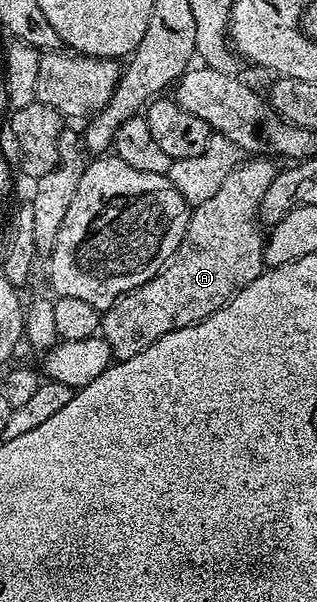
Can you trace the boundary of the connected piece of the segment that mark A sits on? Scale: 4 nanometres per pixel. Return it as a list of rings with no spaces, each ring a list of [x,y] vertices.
[[[262,155],[243,160],[237,169],[230,172],[228,179],[224,179],[220,191],[216,191],[212,199],[204,199],[204,203],[193,206],[184,239],[165,267],[152,279],[148,279],[148,283],[119,297],[102,313],[100,335],[108,343],[111,358],[115,362],[132,359],[132,355],[140,355],[144,347],[152,347],[152,343],[168,335],[168,331],[176,331],[180,327],[195,325],[204,320],[229,303],[244,287],[248,287],[252,279],[262,274],[266,237],[258,208],[264,199],[264,191],[268,191],[276,174],[274,165],[273,160]]]

